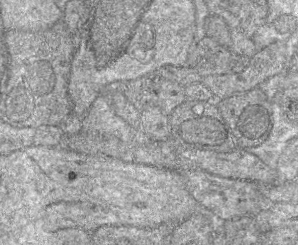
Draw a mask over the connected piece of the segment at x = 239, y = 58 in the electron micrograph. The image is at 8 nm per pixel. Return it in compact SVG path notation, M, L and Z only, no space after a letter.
M205 36L190 52L187 65L206 77L241 72L249 65L250 59Z

